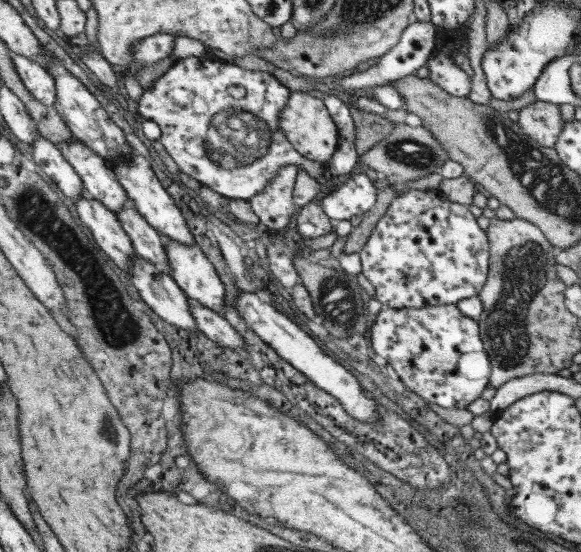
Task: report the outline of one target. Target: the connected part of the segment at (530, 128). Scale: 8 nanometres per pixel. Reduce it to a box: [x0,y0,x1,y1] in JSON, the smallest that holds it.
[519,100,565,148]

